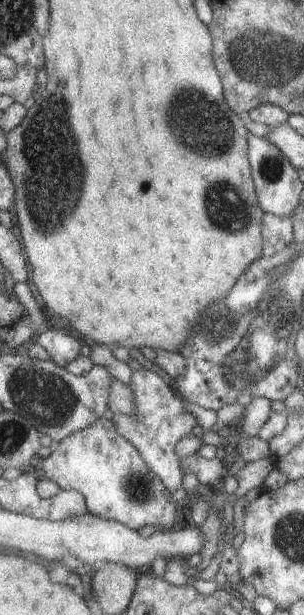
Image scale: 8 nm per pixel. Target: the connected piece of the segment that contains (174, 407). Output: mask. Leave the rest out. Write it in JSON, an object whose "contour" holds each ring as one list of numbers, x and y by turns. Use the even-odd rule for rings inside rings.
{"contour":[[140,368,130,374,127,388,131,394,132,409,129,414,113,414,111,423,126,441,129,441,160,480,167,491,174,492,181,486,182,470,175,453,176,443,190,433,197,423,192,413,182,406,182,398,152,371]]}

